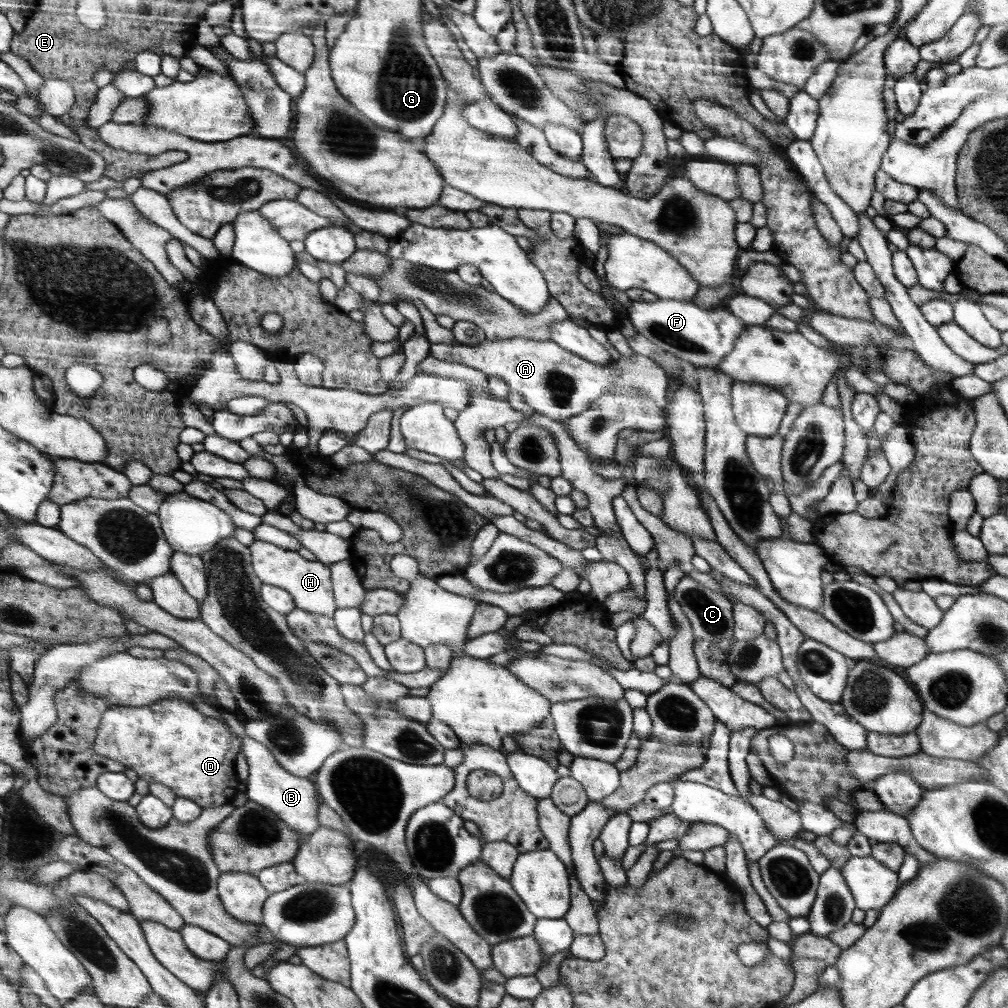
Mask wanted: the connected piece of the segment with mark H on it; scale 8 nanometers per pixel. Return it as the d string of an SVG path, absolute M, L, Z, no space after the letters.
M254 541L250 544L250 549L255 574L263 583L287 590L295 599L295 605L308 614L334 617L337 609L332 592L331 572L323 562L307 560L298 551L288 550L271 542Z

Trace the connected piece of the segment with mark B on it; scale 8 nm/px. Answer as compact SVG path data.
M242 733L241 742L242 752L248 761L249 777L244 787L248 800L268 807L289 826L289 829L295 830L300 838L309 837L320 826L317 819L320 804L318 788L306 777L299 777L284 770L260 741Z

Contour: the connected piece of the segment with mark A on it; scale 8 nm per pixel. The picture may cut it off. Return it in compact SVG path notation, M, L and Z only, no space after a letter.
M514 337L504 340L484 340L479 345L468 346L456 342L451 344L432 343L430 355L446 362L460 362L484 372L487 377L498 376L506 382L510 391L522 395L524 402L536 413L554 421L566 421L568 418L582 414L594 406L603 394L612 389L638 389L647 394L664 415L668 398L668 376L653 359L635 352L632 357L612 358L613 364L600 366L588 362L580 355L561 347L559 343L548 340Z

